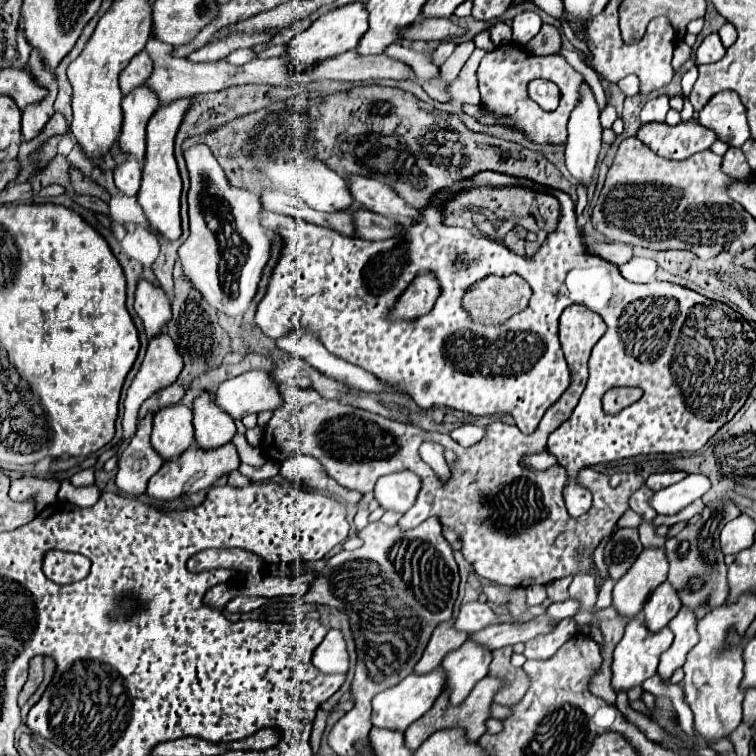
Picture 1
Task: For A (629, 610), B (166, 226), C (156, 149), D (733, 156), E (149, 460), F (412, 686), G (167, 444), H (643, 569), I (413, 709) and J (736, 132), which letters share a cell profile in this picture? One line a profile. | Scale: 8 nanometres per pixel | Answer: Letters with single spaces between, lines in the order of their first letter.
A H
B C
D
E
F I
G
J

